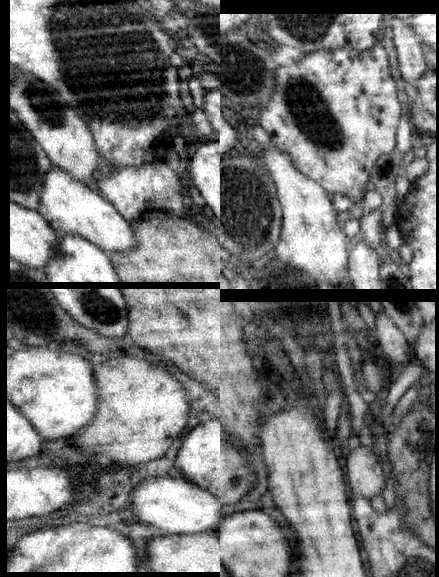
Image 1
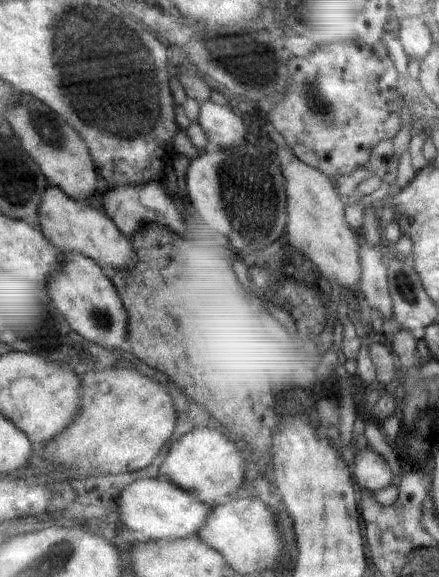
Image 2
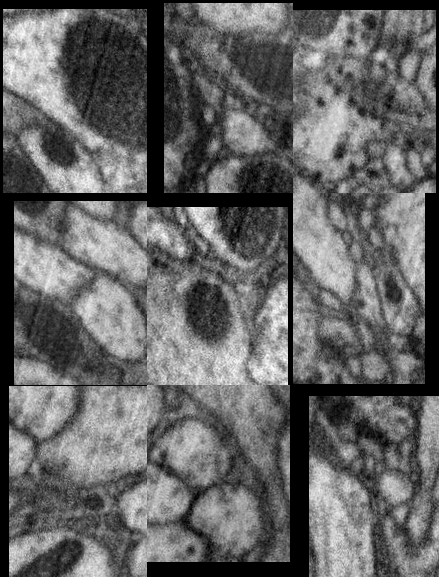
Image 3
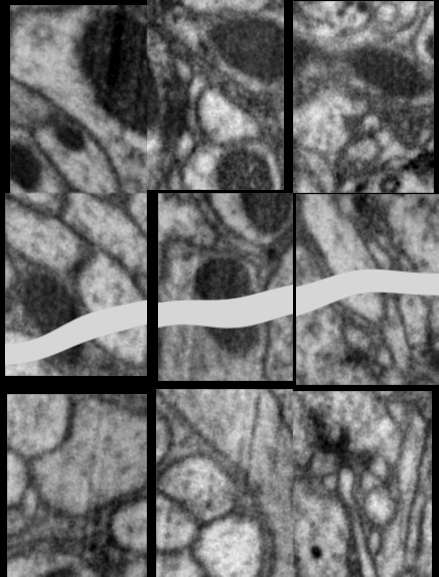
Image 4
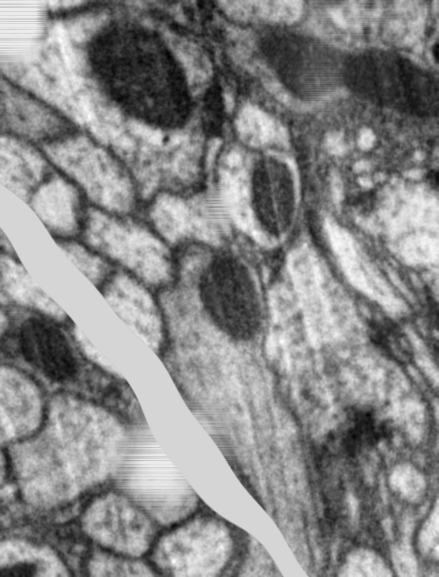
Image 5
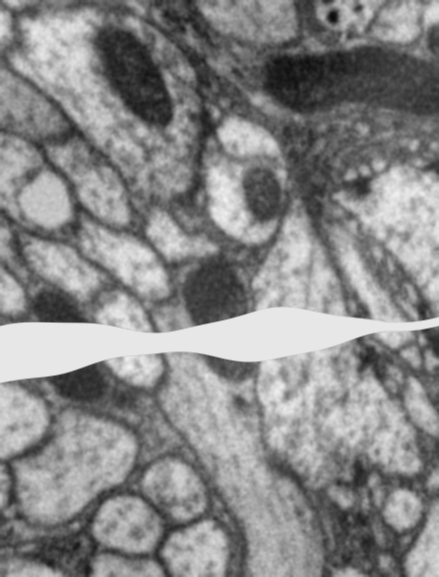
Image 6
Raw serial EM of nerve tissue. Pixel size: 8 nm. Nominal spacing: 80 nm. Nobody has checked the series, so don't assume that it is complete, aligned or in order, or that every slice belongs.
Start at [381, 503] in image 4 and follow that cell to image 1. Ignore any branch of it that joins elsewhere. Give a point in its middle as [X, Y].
[365, 476]

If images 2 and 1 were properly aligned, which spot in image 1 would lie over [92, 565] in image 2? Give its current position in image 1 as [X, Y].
[98, 560]

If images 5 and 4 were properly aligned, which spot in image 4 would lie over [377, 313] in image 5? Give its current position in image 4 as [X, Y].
[369, 334]

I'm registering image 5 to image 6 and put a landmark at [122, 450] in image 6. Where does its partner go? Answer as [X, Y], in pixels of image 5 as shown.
[106, 449]

